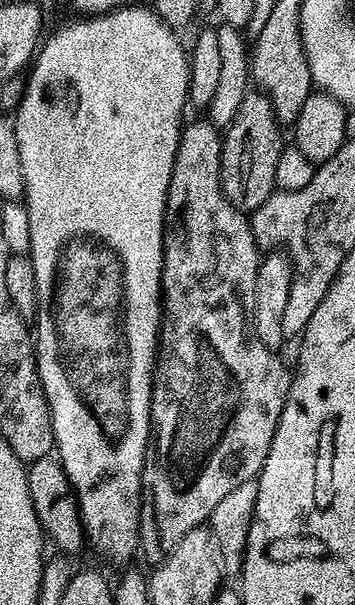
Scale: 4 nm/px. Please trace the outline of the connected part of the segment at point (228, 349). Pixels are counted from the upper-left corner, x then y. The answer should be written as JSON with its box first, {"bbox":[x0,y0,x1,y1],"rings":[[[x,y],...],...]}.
{"bbox":[140,120,293,564],"rings":[[[207,120],[192,122],[180,132],[180,143],[172,169],[172,179],[168,185],[168,199],[164,205],[164,259],[162,260],[162,276],[160,277],[160,296],[162,299],[162,317],[160,319],[160,344],[156,347],[156,371],[152,373],[152,412],[158,412],[160,426],[164,426],[160,434],[160,450],[162,450],[162,466],[158,480],[150,482],[142,480],[140,485],[140,550],[152,561],[152,564],[165,562],[178,548],[178,540],[186,536],[194,528],[205,525],[211,519],[214,508],[222,504],[222,496],[234,492],[238,484],[251,482],[264,467],[266,456],[270,452],[270,444],[274,440],[274,432],[278,428],[278,420],[282,416],[282,408],[288,399],[292,387],[293,371],[279,357],[277,351],[270,350],[258,340],[258,332],[254,332],[254,284],[256,269],[260,267],[261,251],[252,235],[252,223],[245,211],[229,204],[220,186],[220,157],[222,156],[222,134],[217,127]]]}

